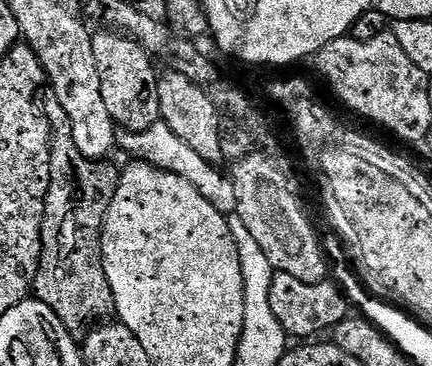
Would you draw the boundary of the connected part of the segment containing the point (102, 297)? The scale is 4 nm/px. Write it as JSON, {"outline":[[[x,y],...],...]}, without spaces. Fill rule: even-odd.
{"outline":[[[46,87],[41,94],[41,103],[44,108],[45,115],[49,121],[49,128],[51,131],[51,137],[49,139],[49,191],[45,197],[45,216],[41,221],[41,263],[37,269],[37,275],[33,281],[32,293],[35,295],[36,301],[47,304],[57,316],[62,320],[65,327],[68,328],[72,334],[79,334],[89,322],[95,318],[101,318],[97,320],[103,320],[103,318],[114,313],[115,310],[115,296],[111,292],[111,284],[107,280],[105,275],[105,269],[103,268],[103,256],[101,255],[101,229],[105,223],[105,217],[107,212],[111,208],[111,200],[115,196],[117,191],[117,179],[119,177],[118,167],[112,166],[112,161],[98,160],[95,158],[88,158],[83,156],[83,152],[79,152],[79,148],[75,148],[75,140],[73,139],[73,129],[71,128],[71,120],[68,119],[67,112],[63,109],[63,104],[60,103],[59,98],[55,95],[52,87]]]}

